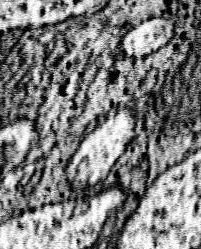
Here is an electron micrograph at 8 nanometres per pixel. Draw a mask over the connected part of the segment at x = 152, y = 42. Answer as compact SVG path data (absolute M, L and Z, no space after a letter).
M148 18L122 36L120 50L126 56L142 58L142 56L148 56L148 54L160 50L164 44L170 42L172 36L174 36L174 22L172 20Z

